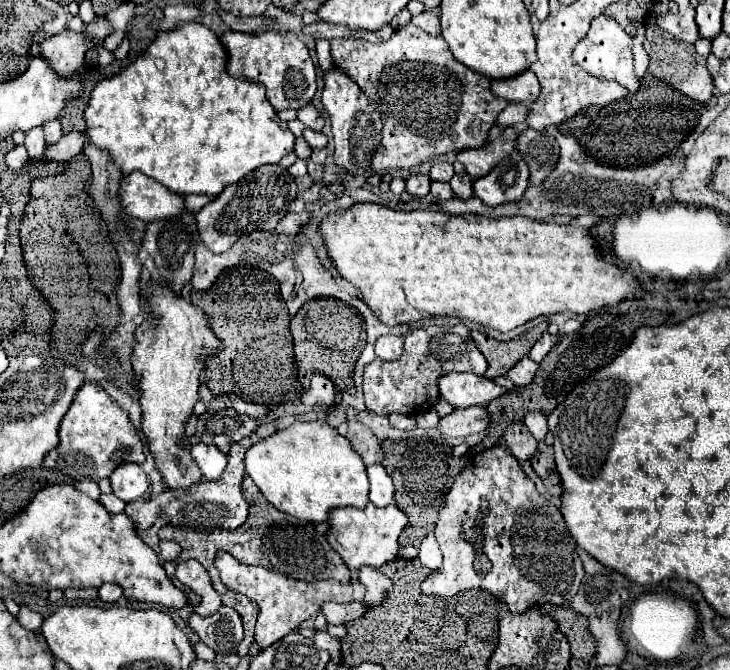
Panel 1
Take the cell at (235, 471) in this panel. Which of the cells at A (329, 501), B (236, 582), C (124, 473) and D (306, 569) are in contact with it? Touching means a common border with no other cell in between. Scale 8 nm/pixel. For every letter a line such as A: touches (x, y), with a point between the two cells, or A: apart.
A: touches (244, 461)
B: apart
C: touches (135, 500)
D: touches (219, 528)

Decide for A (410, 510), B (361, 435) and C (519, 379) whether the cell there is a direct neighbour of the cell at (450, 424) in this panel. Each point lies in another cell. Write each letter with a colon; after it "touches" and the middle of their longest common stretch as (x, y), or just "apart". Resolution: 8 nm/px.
A: touches (440, 432)
B: apart
C: apart

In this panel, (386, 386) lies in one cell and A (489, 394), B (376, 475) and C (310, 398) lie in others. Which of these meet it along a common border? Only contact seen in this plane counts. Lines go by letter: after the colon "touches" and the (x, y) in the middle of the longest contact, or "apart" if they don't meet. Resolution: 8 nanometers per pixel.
A: touches (458, 372)
B: apart
C: apart

